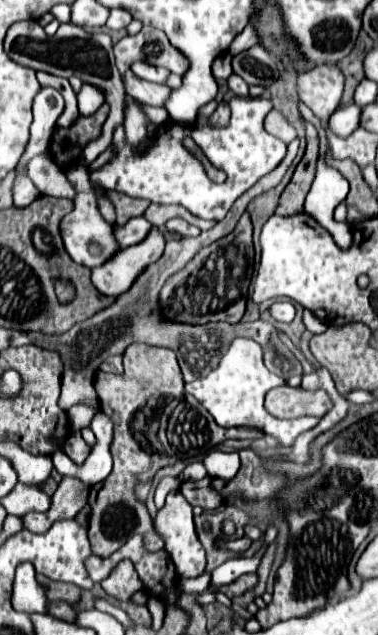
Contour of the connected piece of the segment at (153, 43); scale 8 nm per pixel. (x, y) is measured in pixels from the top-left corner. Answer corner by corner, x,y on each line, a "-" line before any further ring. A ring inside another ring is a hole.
143,27
137,35
123,37
115,45
115,59
121,75
135,61
143,61
149,65
153,63
155,67
167,67
171,73
177,75
183,75
189,69
187,57
169,43
163,31
153,27

